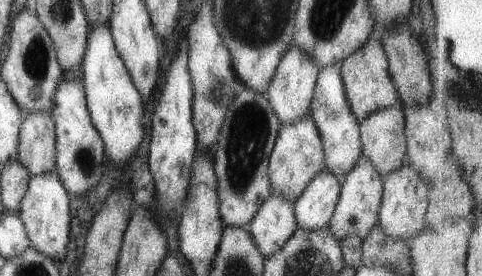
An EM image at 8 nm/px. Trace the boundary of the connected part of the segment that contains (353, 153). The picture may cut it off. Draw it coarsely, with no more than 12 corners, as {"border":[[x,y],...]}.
{"border":[[342,61],[320,69],[311,117],[324,169],[361,159],[360,122],[347,105]]}

